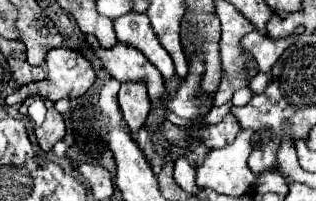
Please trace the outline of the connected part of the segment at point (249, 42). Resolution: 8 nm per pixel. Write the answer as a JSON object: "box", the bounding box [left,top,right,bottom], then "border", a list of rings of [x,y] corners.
{"box":[241,30,289,72],"border":[[[257,30],[245,34],[241,40],[243,52],[247,52],[251,58],[255,58],[259,72],[269,72],[287,46],[289,46],[287,40],[271,40],[269,36],[263,36]]]}

